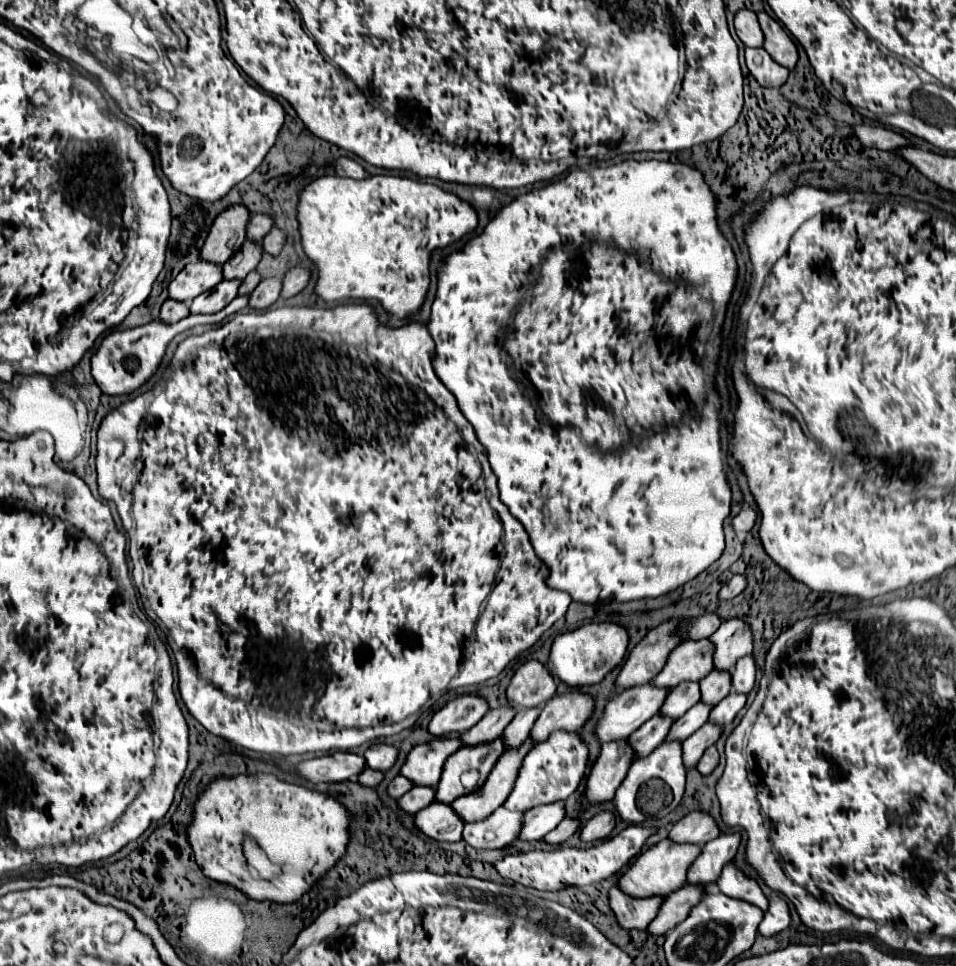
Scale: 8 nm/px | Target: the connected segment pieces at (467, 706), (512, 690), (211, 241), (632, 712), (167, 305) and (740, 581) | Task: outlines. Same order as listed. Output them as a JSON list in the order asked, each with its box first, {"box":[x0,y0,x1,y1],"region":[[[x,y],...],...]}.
[{"box":[427,697,487,737],"region":[[[457,697],[433,715],[427,731],[435,737],[445,737],[449,733],[465,733],[487,713],[487,709],[487,701],[481,697]]]},{"box":[507,661,555,707],"region":[[[527,661],[523,663],[509,687],[507,687],[507,701],[515,707],[541,707],[555,695],[555,679],[549,675],[549,671],[539,661]]]},{"box":[201,205,249,265],"region":[[[233,205],[225,209],[211,225],[211,231],[205,239],[205,247],[201,249],[201,261],[223,265],[243,243],[245,243],[245,227],[249,221],[249,213],[243,205]]]},{"box":[595,683,667,741],"region":[[[651,683],[641,687],[631,687],[619,695],[615,695],[603,709],[601,719],[595,727],[597,741],[621,741],[627,739],[633,731],[637,731],[647,719],[659,713],[667,697],[667,689],[653,687]]]},{"box":[159,299,189,323],"region":[[[167,299],[161,307],[161,315],[159,319],[163,323],[177,323],[181,319],[185,319],[189,315],[189,307],[185,303],[175,303],[173,299]]]},{"box":[719,575,745,599],"region":[[[733,575],[719,591],[719,599],[733,599],[745,589],[745,577],[743,575]]]}]

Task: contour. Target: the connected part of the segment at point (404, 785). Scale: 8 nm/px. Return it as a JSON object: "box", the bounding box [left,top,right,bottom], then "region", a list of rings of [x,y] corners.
{"box":[387,777,411,799],"region":[[[395,777],[389,785],[387,785],[387,793],[389,793],[389,797],[393,797],[393,799],[397,799],[399,795],[405,795],[407,791],[411,789],[411,781],[409,779],[405,779],[405,777]]]}

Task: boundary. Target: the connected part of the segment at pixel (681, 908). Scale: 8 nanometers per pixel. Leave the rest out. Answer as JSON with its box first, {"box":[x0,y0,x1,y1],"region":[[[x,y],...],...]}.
{"box":[647,885,703,935],"region":[[[683,885],[679,891],[669,895],[657,913],[657,917],[649,923],[647,933],[651,935],[667,935],[675,925],[679,925],[683,919],[687,919],[693,905],[697,905],[703,897],[701,887]]]}

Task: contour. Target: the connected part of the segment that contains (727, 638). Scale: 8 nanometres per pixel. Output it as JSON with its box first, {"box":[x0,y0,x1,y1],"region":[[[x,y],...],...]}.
{"box":[709,619,753,671],"region":[[[741,619],[723,621],[715,635],[709,637],[709,641],[715,647],[713,669],[717,671],[733,671],[737,659],[753,651],[751,629]]]}

